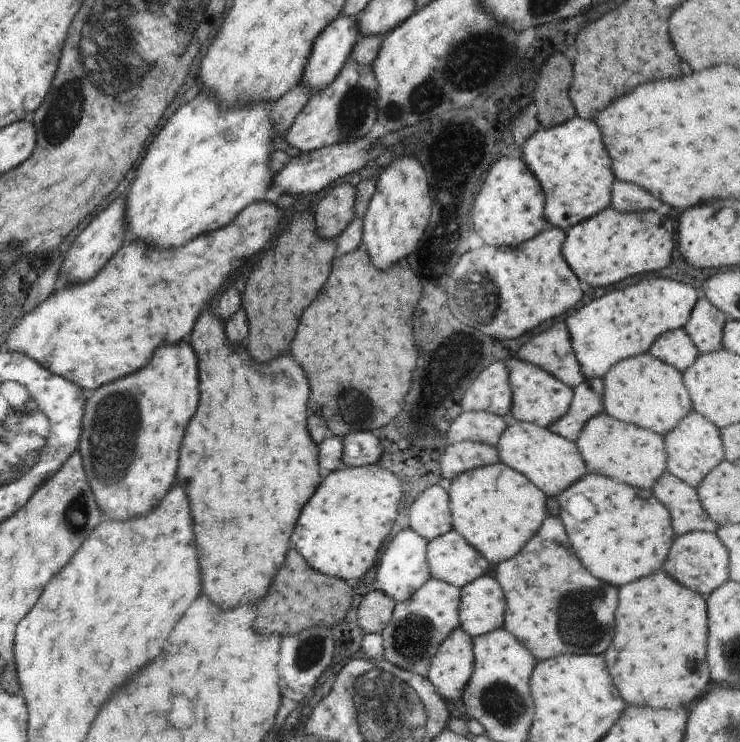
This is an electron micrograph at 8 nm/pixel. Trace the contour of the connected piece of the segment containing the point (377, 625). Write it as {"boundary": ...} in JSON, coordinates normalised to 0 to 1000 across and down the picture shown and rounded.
{"boundary":[[[516,796],[497,798],[484,819],[484,844],[493,853],[514,854],[524,844],[535,818],[536,814]]]}

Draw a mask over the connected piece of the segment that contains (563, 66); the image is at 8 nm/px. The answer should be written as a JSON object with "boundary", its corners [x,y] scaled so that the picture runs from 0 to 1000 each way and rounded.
{"boundary":[[[746,73],[730,94],[722,132],[730,170],[754,170],[780,155],[769,129],[776,94],[762,73]]]}

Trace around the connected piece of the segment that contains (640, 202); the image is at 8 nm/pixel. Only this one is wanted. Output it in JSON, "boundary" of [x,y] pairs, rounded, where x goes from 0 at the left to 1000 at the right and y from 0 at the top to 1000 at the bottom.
{"boundary":[[[832,241],[827,252],[824,276],[832,283],[843,286],[865,286],[865,283],[886,283],[892,278],[884,264],[870,259],[868,253]]]}

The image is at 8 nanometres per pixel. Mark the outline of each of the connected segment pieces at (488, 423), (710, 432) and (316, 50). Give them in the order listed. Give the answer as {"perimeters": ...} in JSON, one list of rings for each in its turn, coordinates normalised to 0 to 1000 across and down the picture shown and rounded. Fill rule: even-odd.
{"perimeters":[[[[624,554],[608,571],[604,592],[608,598],[635,594],[670,601],[684,575],[677,561],[654,554]]],[[[941,554],[924,561],[911,574],[911,580],[905,580],[900,588],[896,588],[903,615],[901,635],[941,658],[951,647],[951,642],[978,620],[977,596],[973,596],[974,588],[970,582],[970,577],[959,566],[949,558],[941,558]]],[[[480,24],[450,27],[424,54],[404,112],[414,113],[420,127],[435,124],[454,108],[485,50]]]]}

